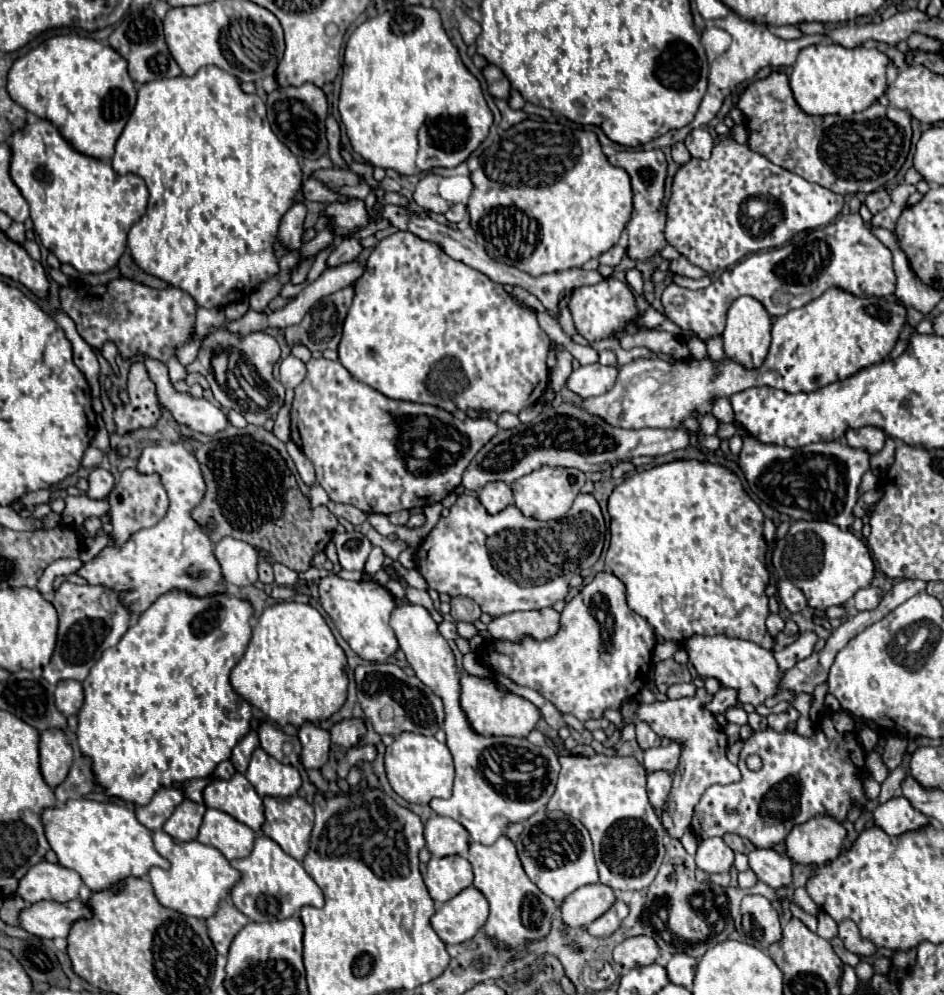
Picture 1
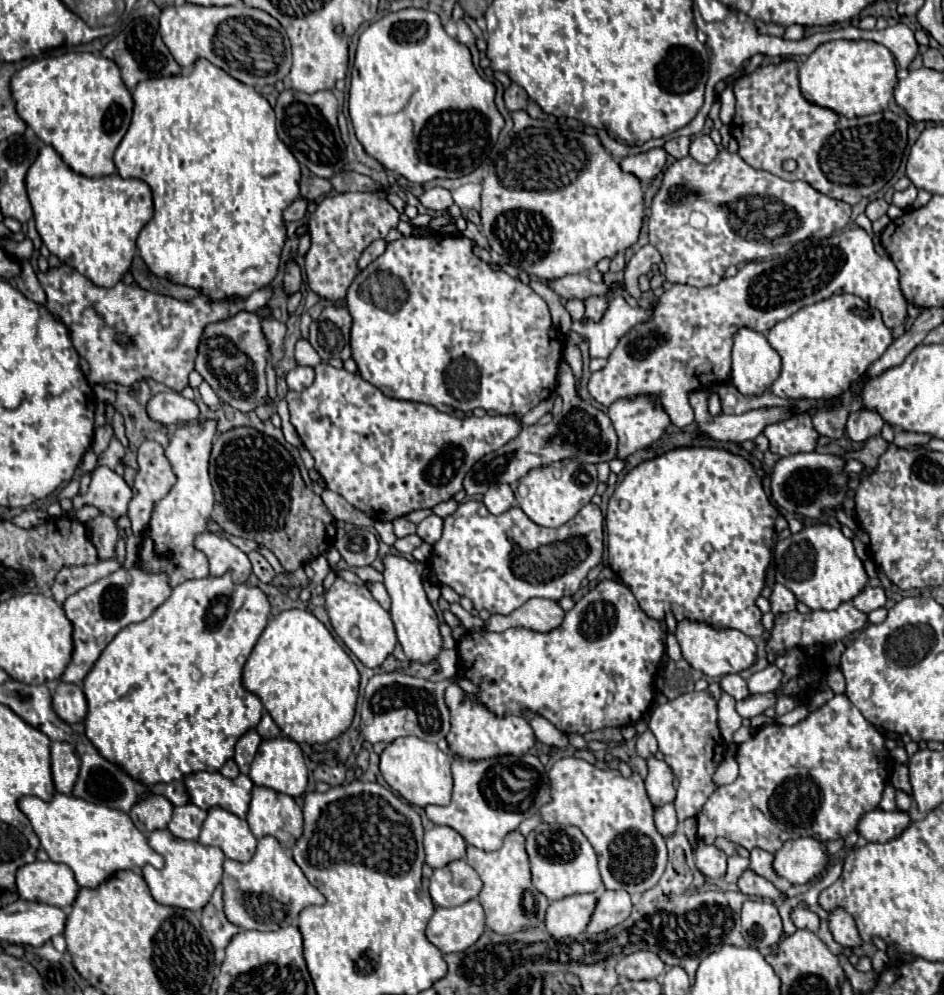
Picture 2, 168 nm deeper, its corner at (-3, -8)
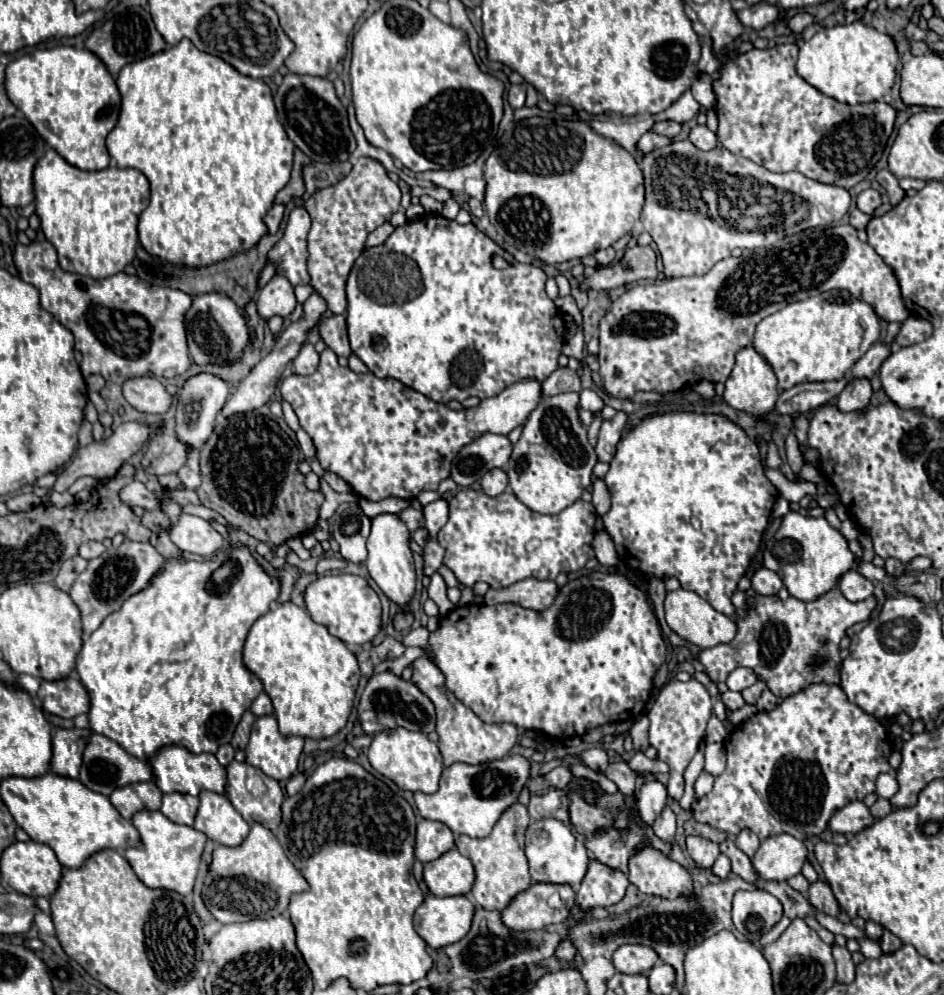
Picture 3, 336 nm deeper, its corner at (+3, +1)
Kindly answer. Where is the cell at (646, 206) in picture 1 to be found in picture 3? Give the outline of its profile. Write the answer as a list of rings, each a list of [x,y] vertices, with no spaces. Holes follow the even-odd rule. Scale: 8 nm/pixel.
[[[648,131],[648,133],[644,133],[644,135],[640,137],[640,141],[636,143],[636,149],[646,155],[646,153],[652,153],[652,149],[660,149],[660,147],[664,147],[664,145],[668,145],[668,143],[670,143],[668,137],[658,135],[658,133],[654,133],[654,131]]]

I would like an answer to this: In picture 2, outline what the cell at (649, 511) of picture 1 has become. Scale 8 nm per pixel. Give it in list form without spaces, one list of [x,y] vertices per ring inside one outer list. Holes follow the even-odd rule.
[[[674,448],[626,472],[610,496],[606,510],[608,562],[648,616],[664,620],[664,614],[672,610],[676,620],[704,620],[758,638],[764,628],[756,598],[764,588],[766,568],[772,558],[776,516],[776,506],[768,500],[754,466],[744,456],[724,448]]]

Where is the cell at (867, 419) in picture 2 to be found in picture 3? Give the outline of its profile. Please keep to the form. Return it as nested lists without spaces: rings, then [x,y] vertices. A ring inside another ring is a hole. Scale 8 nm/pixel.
[[[858,379],[852,381],[836,399],[836,407],[842,413],[850,413],[850,411],[864,411],[870,405],[870,397],[872,397],[872,387],[868,381]]]

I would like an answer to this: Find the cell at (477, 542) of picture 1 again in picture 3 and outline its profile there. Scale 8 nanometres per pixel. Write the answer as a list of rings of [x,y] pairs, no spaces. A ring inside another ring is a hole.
[[[462,489],[448,499],[448,507],[450,507],[448,523],[440,529],[436,539],[446,549],[444,565],[452,569],[460,585],[474,587],[474,583],[484,581],[492,589],[504,589],[522,579],[554,581],[558,573],[574,573],[582,569],[588,559],[594,557],[592,539],[594,539],[596,511],[592,503],[586,503],[582,499],[578,499],[574,505],[566,507],[558,515],[542,515],[528,509],[510,491],[504,491],[498,497],[488,497],[476,489]]]

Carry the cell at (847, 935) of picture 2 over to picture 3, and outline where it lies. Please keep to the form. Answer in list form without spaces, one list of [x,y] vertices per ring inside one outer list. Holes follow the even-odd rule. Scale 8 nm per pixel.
[[[816,881],[816,883],[810,885],[808,893],[810,893],[808,901],[816,909],[820,909],[822,913],[828,913],[830,917],[838,917],[840,915],[840,905],[838,905],[838,901],[836,901],[830,885],[826,885],[824,881]]]

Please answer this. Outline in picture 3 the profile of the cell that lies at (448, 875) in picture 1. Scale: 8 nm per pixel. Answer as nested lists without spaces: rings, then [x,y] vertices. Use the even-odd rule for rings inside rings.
[[[452,849],[424,865],[424,883],[438,897],[466,895],[474,883],[472,861]]]

